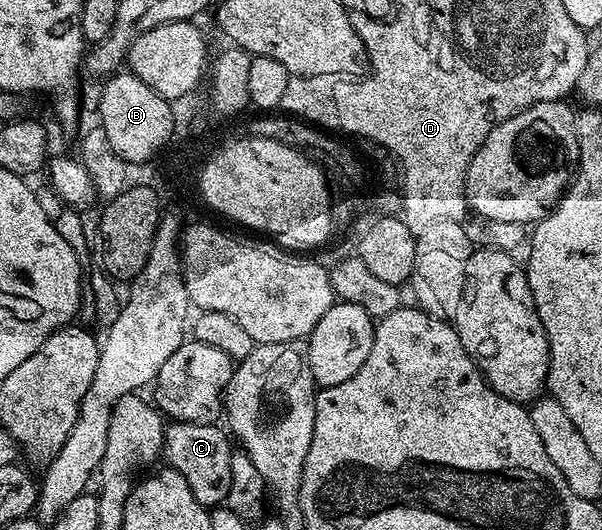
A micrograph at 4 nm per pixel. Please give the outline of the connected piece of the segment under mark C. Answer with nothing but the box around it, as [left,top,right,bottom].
[165,420,233,510]

